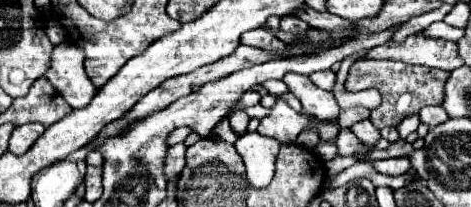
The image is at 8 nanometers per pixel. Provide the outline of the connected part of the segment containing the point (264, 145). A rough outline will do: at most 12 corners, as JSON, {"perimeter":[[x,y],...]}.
{"perimeter":[[244,133],[236,149],[248,181],[266,187],[274,176],[280,143]]}

